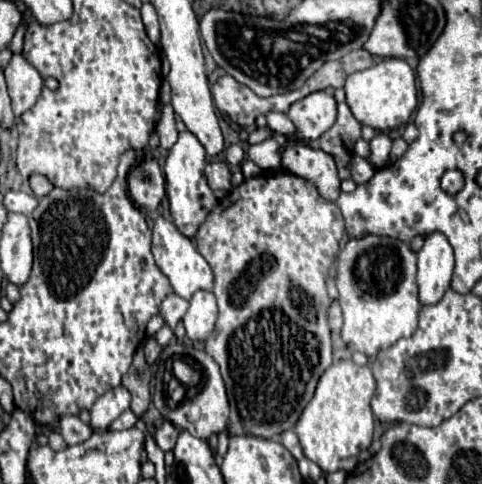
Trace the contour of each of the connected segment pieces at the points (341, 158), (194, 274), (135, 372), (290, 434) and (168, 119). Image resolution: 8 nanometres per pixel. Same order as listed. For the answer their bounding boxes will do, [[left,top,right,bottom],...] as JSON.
[[309,102,361,180],[153,216,213,300],[123,348,151,416],[275,430,303,458],[157,104,177,150]]

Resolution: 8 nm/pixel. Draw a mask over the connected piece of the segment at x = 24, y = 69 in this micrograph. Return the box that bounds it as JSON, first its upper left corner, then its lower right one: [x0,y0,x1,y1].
[3,54,43,116]

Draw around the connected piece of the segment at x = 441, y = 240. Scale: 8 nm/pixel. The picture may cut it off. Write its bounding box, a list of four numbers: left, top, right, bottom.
[417,232,453,304]

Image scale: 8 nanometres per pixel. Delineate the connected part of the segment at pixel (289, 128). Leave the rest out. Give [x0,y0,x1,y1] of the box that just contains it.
[267,112,295,134]

